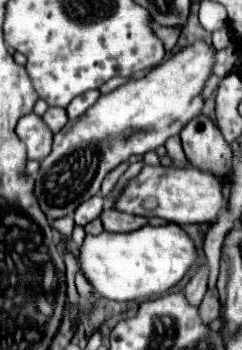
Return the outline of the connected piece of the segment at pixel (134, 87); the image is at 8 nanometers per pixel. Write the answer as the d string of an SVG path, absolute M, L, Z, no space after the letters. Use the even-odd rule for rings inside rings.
M196 42L164 60L144 78L130 80L114 92L100 96L84 116L70 120L54 134L52 152L40 162L40 170L34 176L34 196L42 212L52 220L72 216L84 200L98 194L110 170L128 162L130 156L156 150L170 136L180 134L180 130L202 112L200 92L210 76L212 64L214 50L204 42Z

